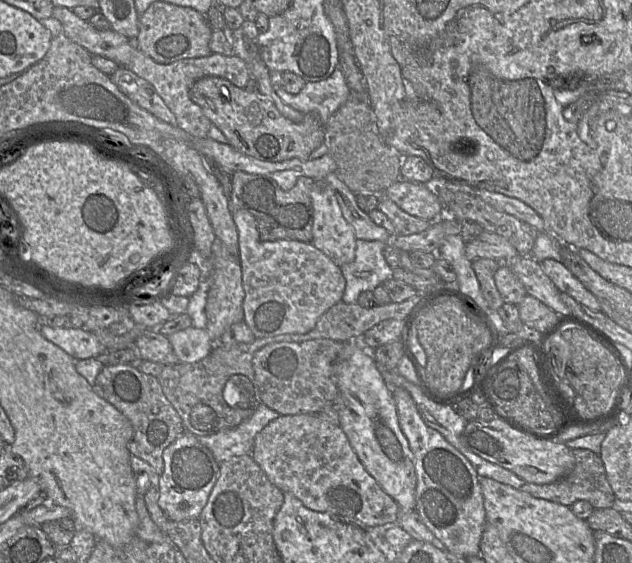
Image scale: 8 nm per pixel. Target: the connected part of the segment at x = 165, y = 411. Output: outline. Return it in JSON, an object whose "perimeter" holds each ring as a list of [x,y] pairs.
{"perimeter":[[[137,365],[103,366],[94,388],[100,397],[112,404],[131,422],[134,435],[128,444],[130,454],[147,462],[160,476],[164,467],[163,451],[186,430],[181,417],[166,398],[159,379],[144,374]]]}

